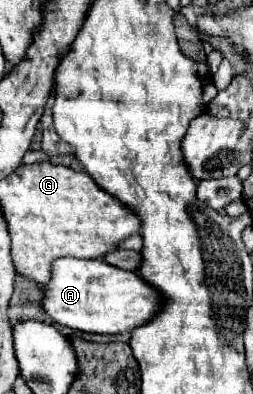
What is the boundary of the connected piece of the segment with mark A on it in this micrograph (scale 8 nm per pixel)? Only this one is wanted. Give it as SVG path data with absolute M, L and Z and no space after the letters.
M57 258L51 264L51 280L43 286L41 306L61 326L93 334L121 334L153 318L161 306L161 296L137 272L121 270L101 260Z

